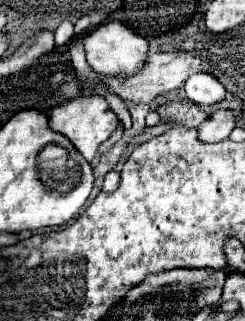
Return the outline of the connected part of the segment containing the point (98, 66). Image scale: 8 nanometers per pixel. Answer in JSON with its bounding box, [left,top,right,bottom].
[83,20,147,76]

